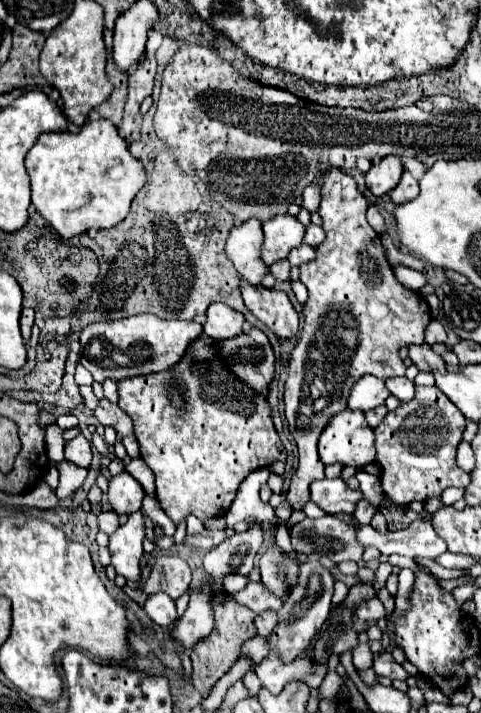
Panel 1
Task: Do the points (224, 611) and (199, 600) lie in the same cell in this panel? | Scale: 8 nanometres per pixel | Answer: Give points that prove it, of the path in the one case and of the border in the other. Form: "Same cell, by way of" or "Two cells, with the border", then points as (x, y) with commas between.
Two cells, with the border (189, 651), (194, 648), (194, 645), (209, 637), (210, 633), (214, 630), (212, 595)

